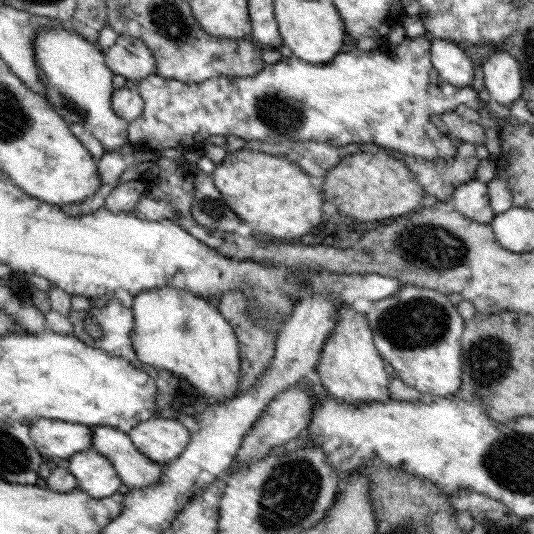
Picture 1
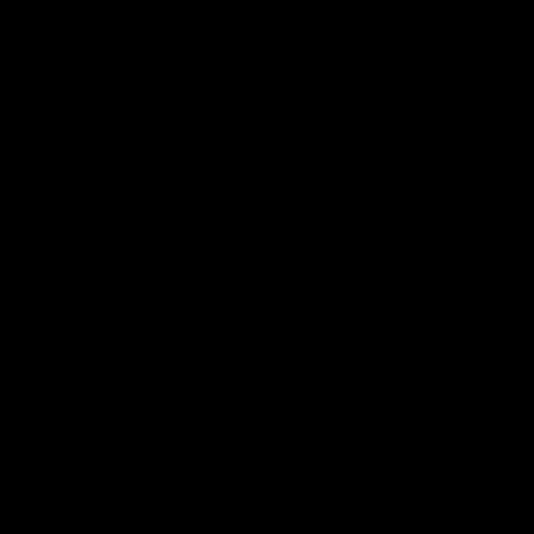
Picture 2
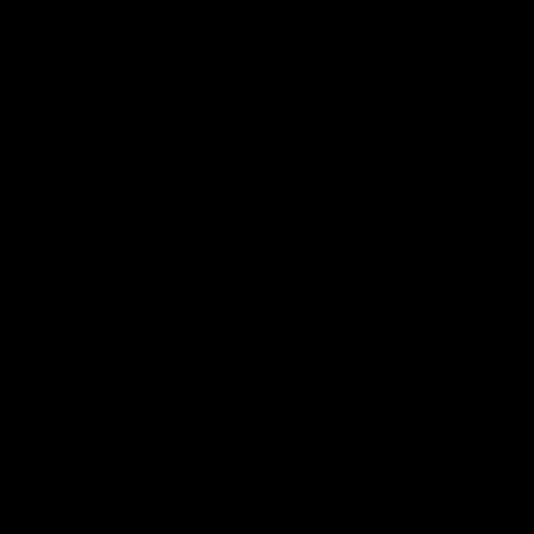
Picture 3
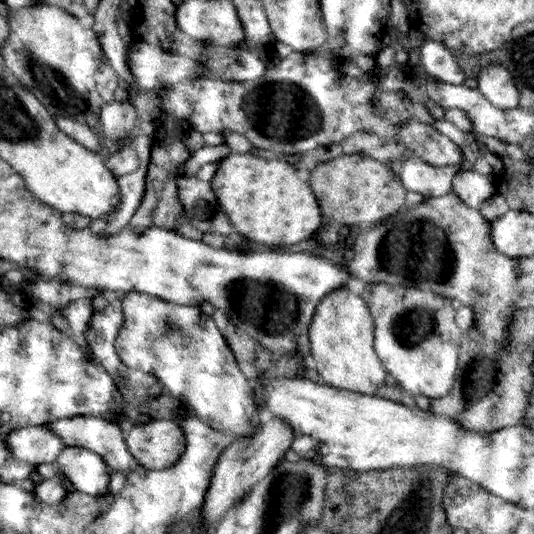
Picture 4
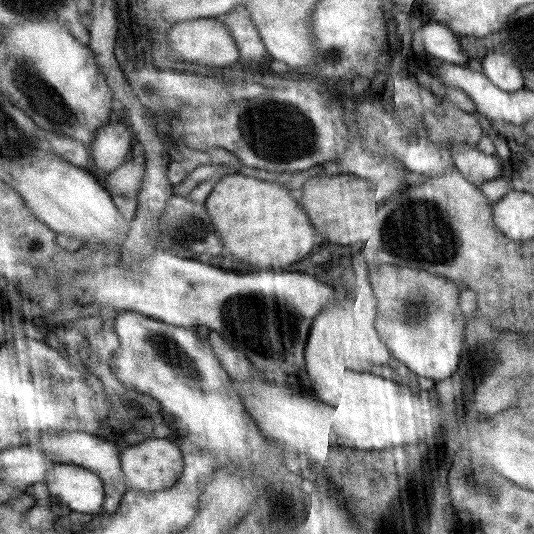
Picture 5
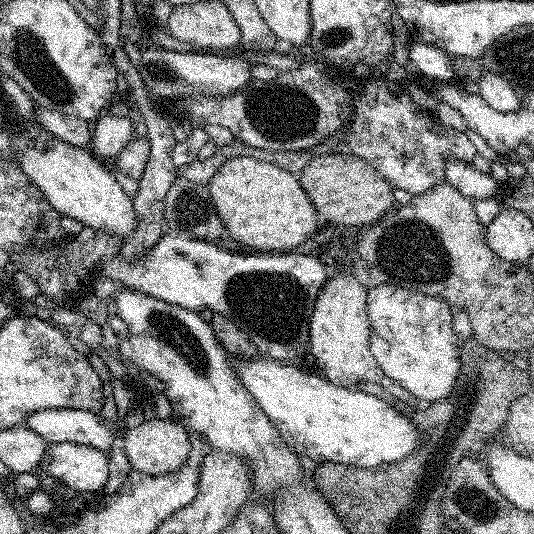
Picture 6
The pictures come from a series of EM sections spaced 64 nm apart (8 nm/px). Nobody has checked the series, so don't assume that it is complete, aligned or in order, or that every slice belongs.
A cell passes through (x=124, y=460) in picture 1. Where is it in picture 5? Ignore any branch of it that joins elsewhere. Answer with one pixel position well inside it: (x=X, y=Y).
(x=77, y=447)

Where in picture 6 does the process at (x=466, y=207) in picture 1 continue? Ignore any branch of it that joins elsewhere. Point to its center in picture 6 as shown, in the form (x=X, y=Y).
(x=476, y=185)

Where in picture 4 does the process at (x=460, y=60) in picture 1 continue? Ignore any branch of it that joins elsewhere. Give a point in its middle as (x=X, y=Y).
(x=443, y=64)

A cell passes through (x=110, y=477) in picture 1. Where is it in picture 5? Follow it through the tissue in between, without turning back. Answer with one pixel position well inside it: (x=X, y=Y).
(x=81, y=489)

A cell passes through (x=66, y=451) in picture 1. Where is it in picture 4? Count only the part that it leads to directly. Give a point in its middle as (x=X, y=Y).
(x=36, y=446)

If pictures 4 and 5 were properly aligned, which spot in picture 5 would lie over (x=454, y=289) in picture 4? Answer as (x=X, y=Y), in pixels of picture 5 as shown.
(x=458, y=270)

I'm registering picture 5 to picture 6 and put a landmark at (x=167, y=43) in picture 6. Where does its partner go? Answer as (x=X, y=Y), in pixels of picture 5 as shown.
(x=163, y=62)

